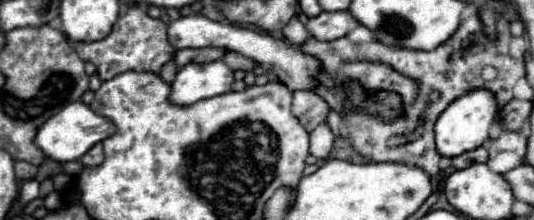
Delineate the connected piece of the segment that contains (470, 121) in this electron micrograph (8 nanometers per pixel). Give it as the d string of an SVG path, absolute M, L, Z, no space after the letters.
M480 87L464 93L460 99L452 101L444 113L438 117L434 131L436 131L436 149L442 157L456 157L464 151L472 151L480 147L484 141L490 139L490 127L498 119L498 99L492 91Z

